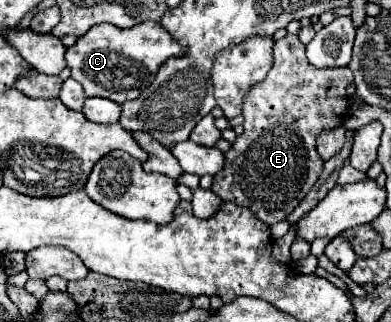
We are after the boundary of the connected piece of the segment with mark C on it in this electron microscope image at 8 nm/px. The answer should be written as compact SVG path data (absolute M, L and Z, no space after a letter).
M145 21L129 29L101 23L81 35L75 45L67 47L65 61L71 69L71 77L83 85L87 97L105 97L123 105L125 101L135 99L153 81L165 59L185 53L187 51L157 21Z

